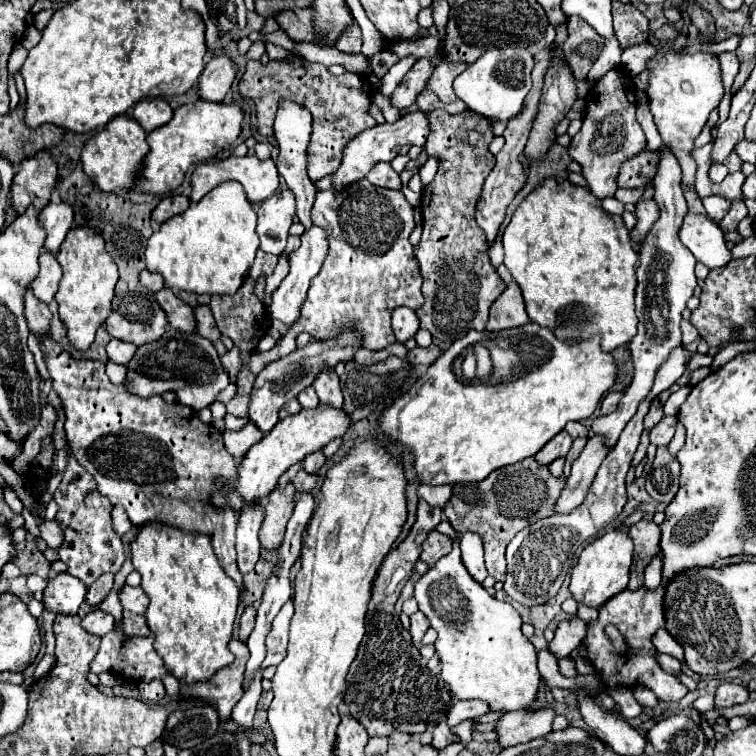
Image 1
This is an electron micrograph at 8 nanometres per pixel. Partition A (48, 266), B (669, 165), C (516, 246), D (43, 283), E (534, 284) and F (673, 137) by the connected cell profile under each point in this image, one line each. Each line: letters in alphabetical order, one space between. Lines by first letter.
A D
B
C E
F

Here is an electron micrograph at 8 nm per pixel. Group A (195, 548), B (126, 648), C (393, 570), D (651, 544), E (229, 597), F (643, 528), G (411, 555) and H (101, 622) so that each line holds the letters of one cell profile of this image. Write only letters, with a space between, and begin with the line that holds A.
A E
B
C G
D F
H

